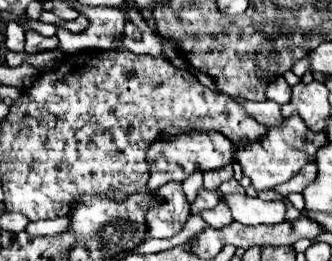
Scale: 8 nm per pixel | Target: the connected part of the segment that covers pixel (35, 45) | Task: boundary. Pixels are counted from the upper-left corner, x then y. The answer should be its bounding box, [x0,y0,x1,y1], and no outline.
[25,31,59,53]

